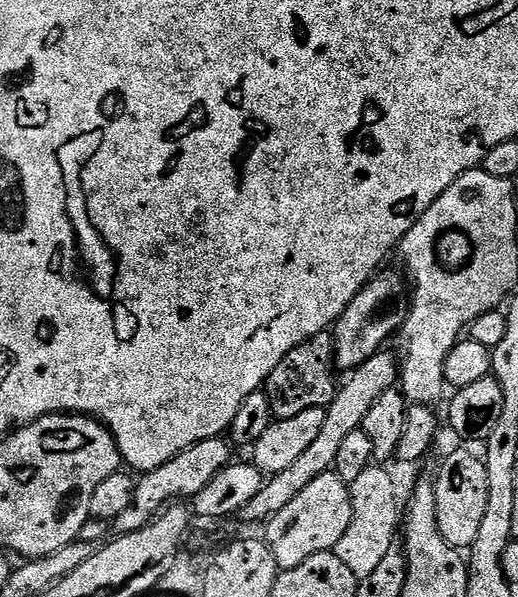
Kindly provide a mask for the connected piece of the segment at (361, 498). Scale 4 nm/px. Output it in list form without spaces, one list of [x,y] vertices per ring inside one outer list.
[[[372,464],[349,486],[353,518],[350,519],[349,529],[345,530],[344,537],[333,549],[335,556],[353,571],[358,580],[373,573],[387,551],[394,547],[401,522],[401,496],[399,500],[395,480],[383,468],[386,467]]]

